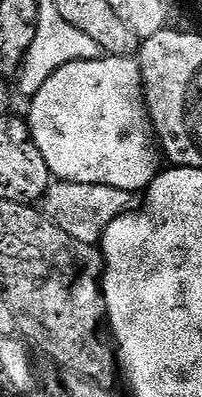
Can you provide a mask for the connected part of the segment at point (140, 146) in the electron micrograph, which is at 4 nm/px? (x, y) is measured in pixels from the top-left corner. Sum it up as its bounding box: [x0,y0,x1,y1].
[29,55,163,195]

